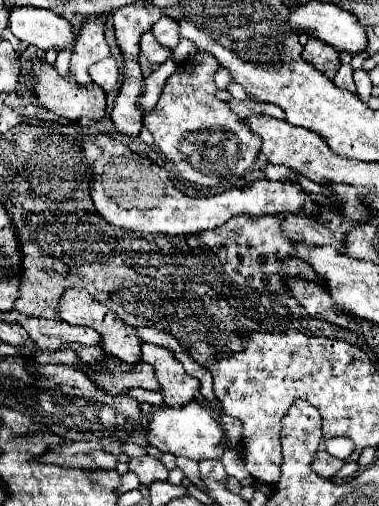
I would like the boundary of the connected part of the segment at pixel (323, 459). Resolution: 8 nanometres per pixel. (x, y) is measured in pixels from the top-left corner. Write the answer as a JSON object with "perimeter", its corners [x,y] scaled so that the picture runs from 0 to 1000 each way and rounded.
{"perimeter":[[[844,885],[839,893],[834,893],[834,909],[828,909],[828,917],[823,917],[823,929],[839,937],[839,941],[850,941],[850,945],[871,945],[871,941],[881,941],[908,917],[918,917],[913,909],[892,909],[892,905],[876,905],[855,885]]]}

